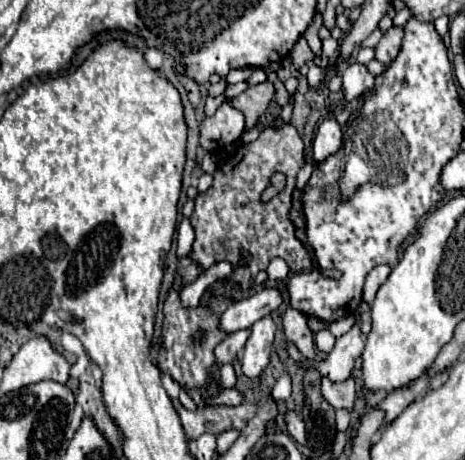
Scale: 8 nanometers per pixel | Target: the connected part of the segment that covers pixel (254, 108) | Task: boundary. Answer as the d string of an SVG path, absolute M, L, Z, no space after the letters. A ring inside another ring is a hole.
M264 81L260 85L254 85L254 87L248 87L244 93L240 93L238 97L230 99L230 103L244 113L244 117L248 119L246 127L252 129L256 125L256 121L260 119L260 115L266 111L268 103L272 101L274 97L274 87L272 83ZM256 119L256 121L254 121Z

